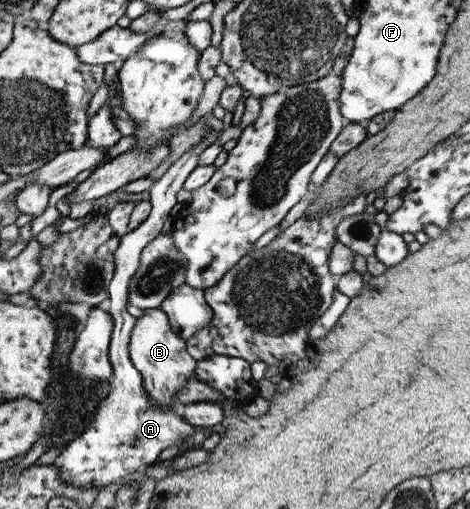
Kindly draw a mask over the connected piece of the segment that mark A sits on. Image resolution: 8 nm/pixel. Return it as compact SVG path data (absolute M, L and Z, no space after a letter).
M224 123L224 128L220 132L213 130L202 143L184 153L159 180L155 180L152 188L148 190L151 209L145 221L120 237L118 248L113 254L115 273L105 304L105 309L113 320L109 344L109 360L114 369L112 380L109 382L112 390L99 405L94 420L88 424L88 428L70 441L54 462L55 467L61 472L61 481L66 481L73 487L96 487L96 490L102 490L107 484L118 482L120 478L129 475L137 468L154 463L162 450L168 446L179 447L185 444L184 442L190 440L195 432L194 426L184 420L180 410L159 406L158 402L152 403L148 393L144 391L144 379L134 368L129 356L130 335L137 318L127 311L128 291L131 278L138 270L142 249L162 232L162 225L169 217L170 209L177 203L177 192L182 190L189 172L198 168L198 158L202 156L203 150L209 144L218 141L220 134L228 126L232 124Z

